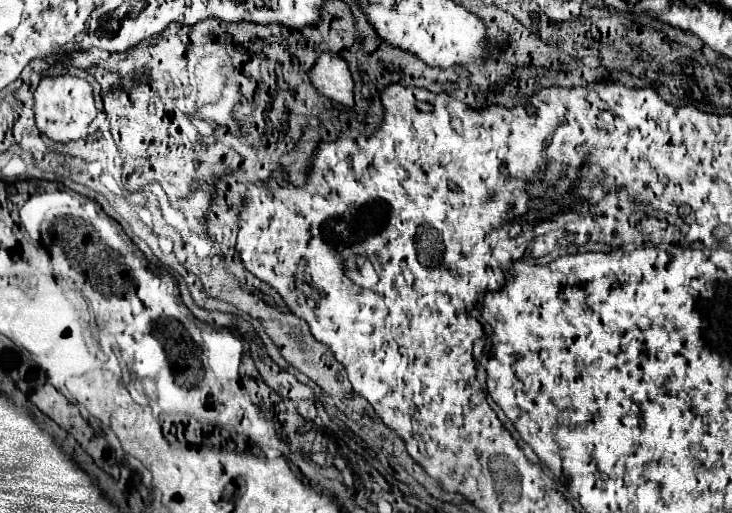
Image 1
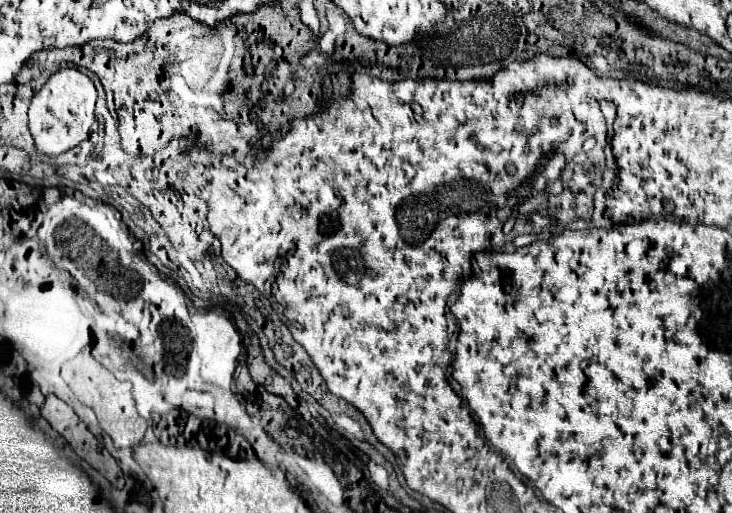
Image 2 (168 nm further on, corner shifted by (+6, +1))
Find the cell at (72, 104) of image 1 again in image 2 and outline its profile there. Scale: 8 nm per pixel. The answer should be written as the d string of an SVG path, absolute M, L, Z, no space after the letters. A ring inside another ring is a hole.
M76 69L56 71L46 81L46 85L32 97L28 109L30 133L34 137L38 153L56 157L88 139L90 125L94 123L94 103L96 103L96 89L90 77L86 77Z

